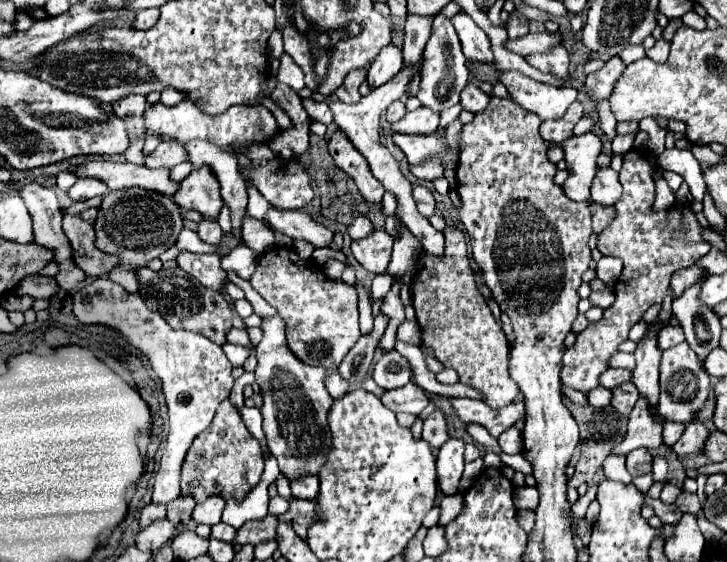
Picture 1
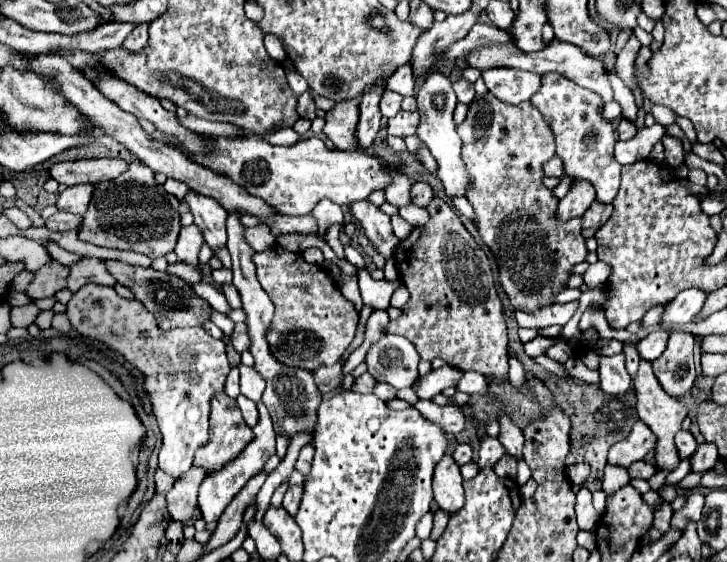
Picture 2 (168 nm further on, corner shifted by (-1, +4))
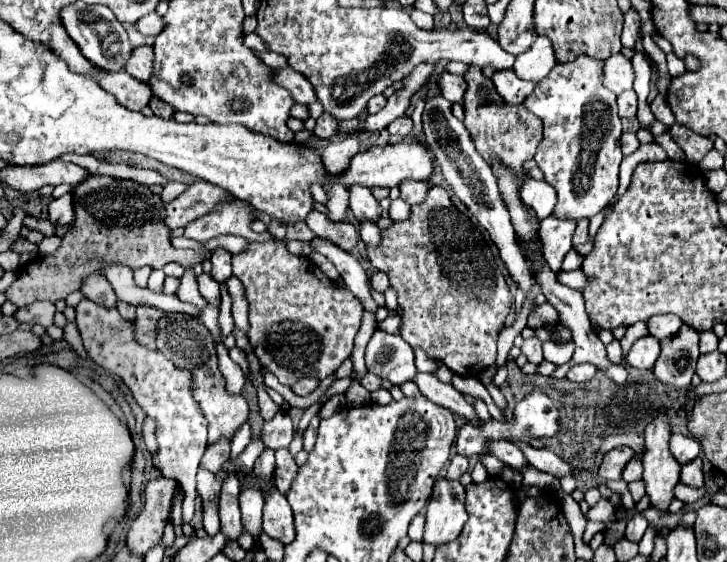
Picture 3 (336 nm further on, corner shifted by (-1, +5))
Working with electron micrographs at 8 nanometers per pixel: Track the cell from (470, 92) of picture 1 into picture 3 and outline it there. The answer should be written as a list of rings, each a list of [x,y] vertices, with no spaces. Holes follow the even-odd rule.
[[[442,73],[438,77],[438,87],[440,87],[440,95],[444,99],[448,99],[450,103],[458,103],[462,97],[464,97],[464,91],[466,91],[466,83],[464,83],[464,77],[462,75],[452,75],[452,73]]]

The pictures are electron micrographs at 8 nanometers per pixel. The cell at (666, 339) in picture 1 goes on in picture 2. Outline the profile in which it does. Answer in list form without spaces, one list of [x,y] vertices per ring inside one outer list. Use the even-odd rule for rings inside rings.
[[[658,330],[658,332],[652,332],[648,334],[646,338],[640,340],[638,344],[638,352],[640,352],[640,358],[644,360],[656,360],[664,350],[666,350],[666,344],[668,344],[668,330]]]

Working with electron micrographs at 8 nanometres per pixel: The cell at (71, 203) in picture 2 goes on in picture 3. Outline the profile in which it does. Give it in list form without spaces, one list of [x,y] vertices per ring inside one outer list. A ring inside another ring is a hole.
[[[66,193],[48,205],[48,221],[62,227],[72,225],[72,193]]]

